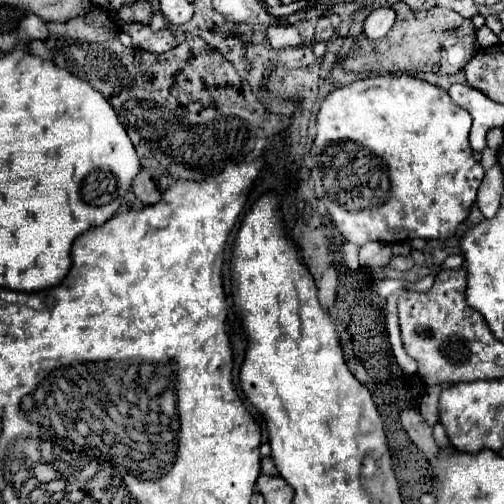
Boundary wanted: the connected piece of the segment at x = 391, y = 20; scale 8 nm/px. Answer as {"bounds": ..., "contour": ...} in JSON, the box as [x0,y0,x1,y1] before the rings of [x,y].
{"bounds":[363,6,396,38],"contour":[[[385,6],[385,8],[377,8],[373,10],[367,20],[363,22],[363,34],[367,38],[383,38],[385,34],[389,34],[391,26],[395,24],[396,13],[391,6]]]}

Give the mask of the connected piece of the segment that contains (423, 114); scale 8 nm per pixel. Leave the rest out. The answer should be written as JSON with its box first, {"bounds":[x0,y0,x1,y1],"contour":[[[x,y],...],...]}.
{"bounds":[309,74,485,246],"contour":[[[371,74],[367,78],[355,80],[353,84],[335,88],[321,102],[321,108],[317,114],[317,136],[315,136],[311,152],[309,152],[309,156],[311,156],[311,180],[315,184],[315,196],[319,202],[325,204],[325,208],[327,208],[331,220],[335,222],[337,230],[341,232],[341,236],[357,246],[363,246],[371,240],[393,244],[393,242],[403,242],[403,240],[413,240],[413,238],[425,238],[425,240],[449,238],[449,236],[453,236],[459,222],[463,222],[467,218],[469,208],[475,202],[477,188],[479,188],[483,174],[485,174],[483,166],[473,160],[473,150],[471,150],[469,140],[467,140],[469,128],[471,128],[469,114],[463,108],[457,108],[449,100],[447,92],[439,90],[437,86],[433,86],[425,80],[413,78],[409,74],[399,74],[399,76],[397,74],[387,74],[387,76]]]}

